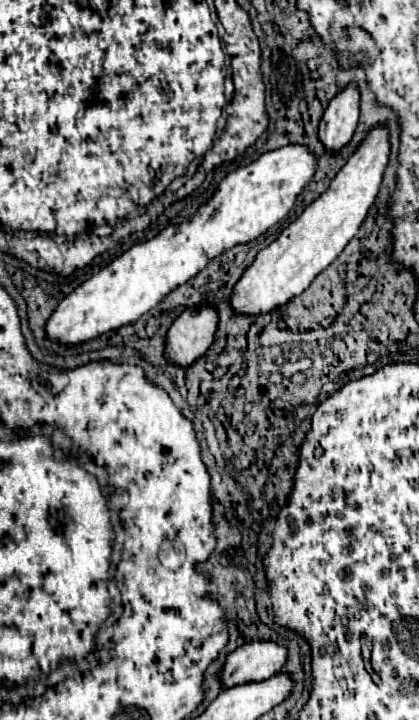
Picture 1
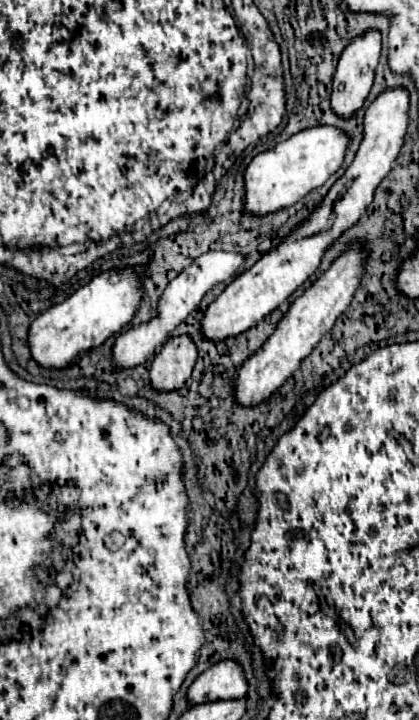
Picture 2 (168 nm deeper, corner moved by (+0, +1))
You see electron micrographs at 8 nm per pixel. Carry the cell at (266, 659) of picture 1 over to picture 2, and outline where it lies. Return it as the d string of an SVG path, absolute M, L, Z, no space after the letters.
M221 660L205 670L189 686L187 698L191 704L203 704L213 700L231 700L247 696L247 676L245 668L235 660Z

